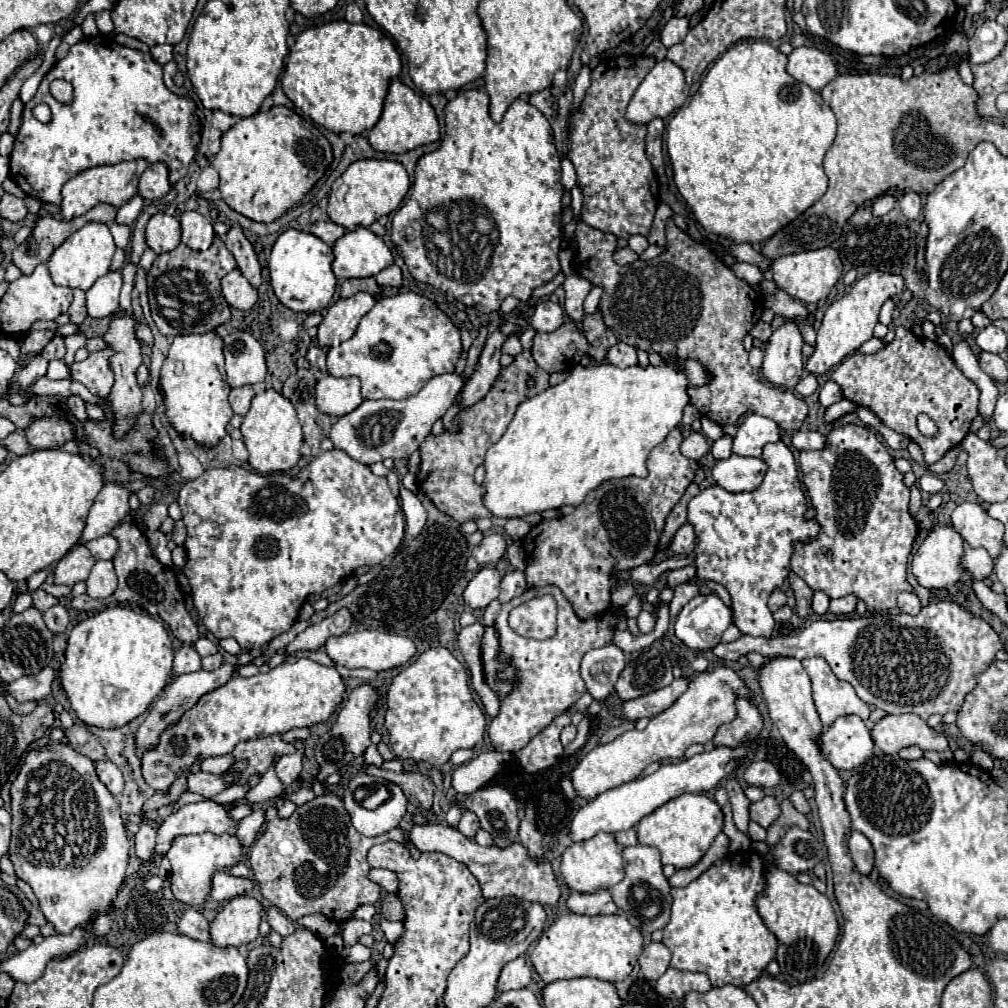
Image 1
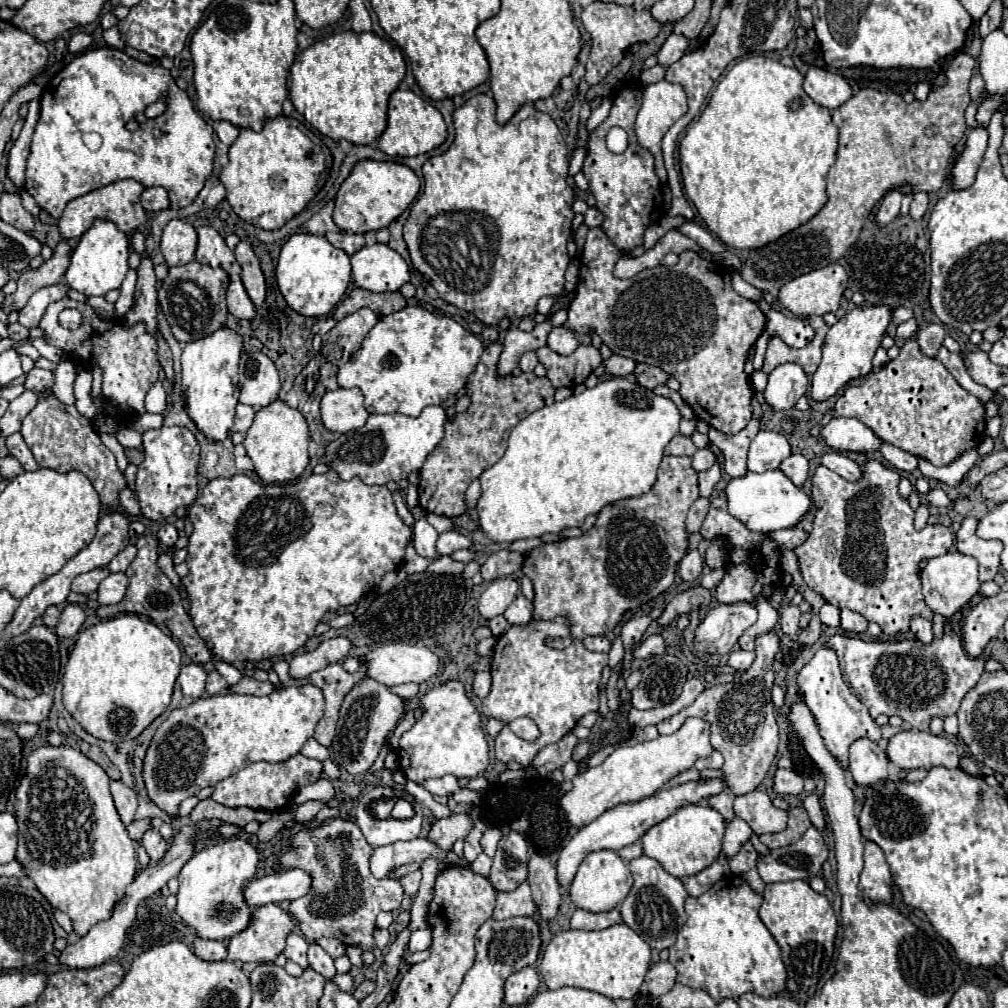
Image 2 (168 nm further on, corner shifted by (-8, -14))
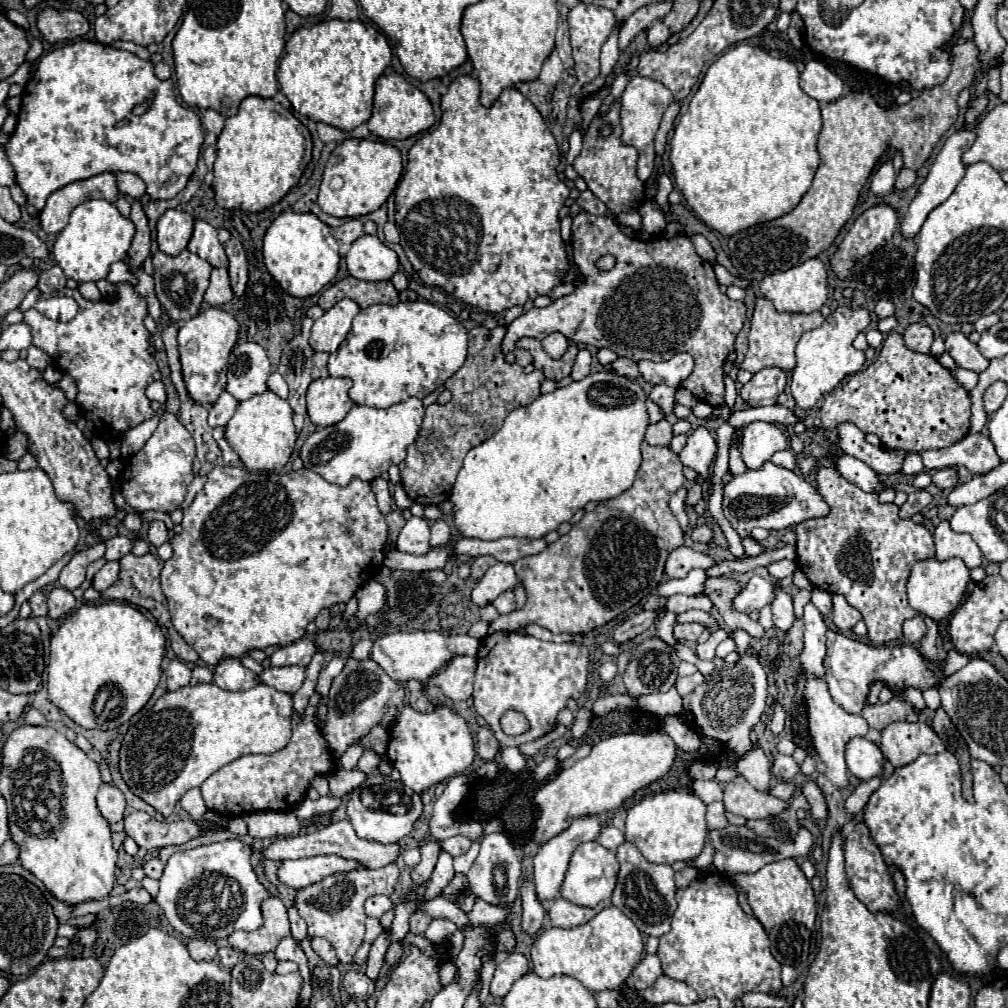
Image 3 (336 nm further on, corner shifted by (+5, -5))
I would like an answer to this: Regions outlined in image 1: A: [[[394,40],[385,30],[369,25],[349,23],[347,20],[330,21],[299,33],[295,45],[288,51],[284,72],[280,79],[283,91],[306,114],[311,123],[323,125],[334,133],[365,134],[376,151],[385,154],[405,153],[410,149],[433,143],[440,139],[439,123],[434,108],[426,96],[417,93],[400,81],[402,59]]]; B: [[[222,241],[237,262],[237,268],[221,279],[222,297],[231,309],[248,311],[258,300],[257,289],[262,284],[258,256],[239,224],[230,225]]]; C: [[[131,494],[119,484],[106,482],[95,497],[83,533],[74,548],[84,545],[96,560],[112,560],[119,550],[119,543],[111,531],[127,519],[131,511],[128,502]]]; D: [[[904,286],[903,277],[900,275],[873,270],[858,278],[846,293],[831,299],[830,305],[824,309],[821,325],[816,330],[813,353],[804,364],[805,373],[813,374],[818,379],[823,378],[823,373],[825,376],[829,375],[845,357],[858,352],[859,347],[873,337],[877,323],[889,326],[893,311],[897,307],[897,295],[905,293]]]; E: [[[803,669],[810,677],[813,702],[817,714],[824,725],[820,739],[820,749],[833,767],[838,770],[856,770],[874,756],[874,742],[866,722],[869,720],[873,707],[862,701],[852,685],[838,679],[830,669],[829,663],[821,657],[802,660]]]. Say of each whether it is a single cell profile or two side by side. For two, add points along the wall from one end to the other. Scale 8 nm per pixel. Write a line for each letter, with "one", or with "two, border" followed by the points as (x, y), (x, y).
A: two, border (397, 77), (388, 84), (380, 117), (364, 133)
B: two, border (235, 268), (245, 279), (256, 290)
C: two, border (110, 534), (105, 533), (93, 538), (86, 546)
D: two, border (896, 299), (891, 297), (880, 307), (877, 318), (880, 322)
E: two, border (865, 722), (856, 714), (844, 714), (824, 728)

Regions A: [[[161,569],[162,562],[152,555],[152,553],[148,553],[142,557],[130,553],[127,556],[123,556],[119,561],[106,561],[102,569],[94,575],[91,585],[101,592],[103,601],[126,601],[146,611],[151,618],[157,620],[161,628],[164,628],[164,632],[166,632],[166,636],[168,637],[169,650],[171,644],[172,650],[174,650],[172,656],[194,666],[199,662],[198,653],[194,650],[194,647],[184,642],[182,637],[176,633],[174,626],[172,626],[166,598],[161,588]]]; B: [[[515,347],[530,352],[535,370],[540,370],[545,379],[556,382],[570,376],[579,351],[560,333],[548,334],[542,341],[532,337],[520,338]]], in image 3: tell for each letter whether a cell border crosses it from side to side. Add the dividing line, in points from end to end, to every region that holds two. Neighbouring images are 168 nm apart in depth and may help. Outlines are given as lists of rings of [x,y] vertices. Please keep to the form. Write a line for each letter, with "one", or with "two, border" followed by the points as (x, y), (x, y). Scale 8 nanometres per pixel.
A: two, border (119, 561), (118, 578), (101, 593)
B: two, border (541, 341), (544, 351), (553, 358), (560, 357), (569, 345)

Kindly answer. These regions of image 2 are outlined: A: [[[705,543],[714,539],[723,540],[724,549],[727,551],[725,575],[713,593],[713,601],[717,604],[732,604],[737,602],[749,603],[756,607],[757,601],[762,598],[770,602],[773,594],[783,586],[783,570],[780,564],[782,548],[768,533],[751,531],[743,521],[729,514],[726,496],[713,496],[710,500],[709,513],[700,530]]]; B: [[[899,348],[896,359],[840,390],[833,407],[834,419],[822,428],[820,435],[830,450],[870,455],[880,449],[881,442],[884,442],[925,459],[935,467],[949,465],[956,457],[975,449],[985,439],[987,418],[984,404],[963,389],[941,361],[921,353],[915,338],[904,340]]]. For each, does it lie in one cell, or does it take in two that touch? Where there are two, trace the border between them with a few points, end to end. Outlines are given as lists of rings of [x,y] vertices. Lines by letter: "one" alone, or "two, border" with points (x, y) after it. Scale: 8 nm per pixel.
A: one
B: two, border (834, 417), (850, 416), (858, 418), (881, 441)

